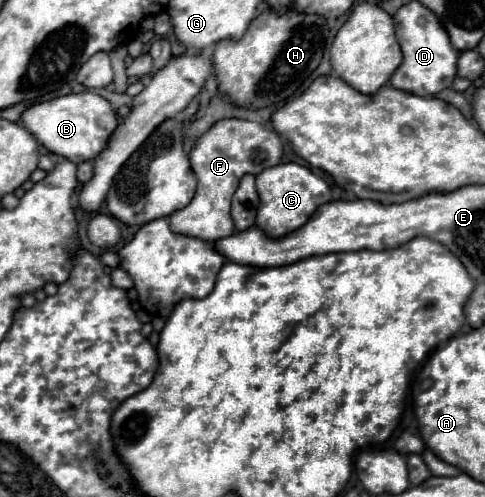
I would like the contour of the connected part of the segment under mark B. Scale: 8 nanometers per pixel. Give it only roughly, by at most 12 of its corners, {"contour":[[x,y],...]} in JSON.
{"contour":[[69,93],[21,113],[51,153],[93,161],[119,119],[97,93]]}

